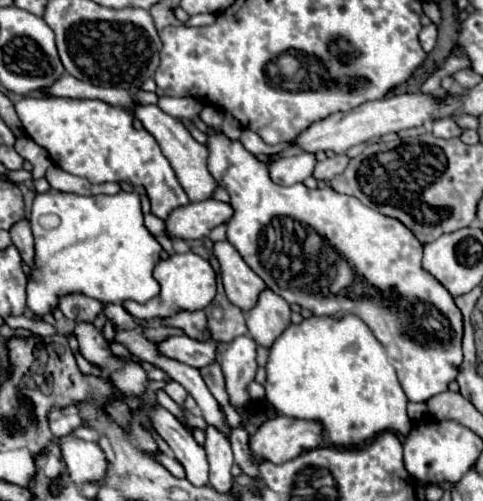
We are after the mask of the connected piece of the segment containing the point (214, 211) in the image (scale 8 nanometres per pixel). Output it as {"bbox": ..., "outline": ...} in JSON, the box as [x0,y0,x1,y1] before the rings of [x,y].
{"bbox":[165,199,231,239],"outline":[[[217,199],[189,203],[169,213],[165,219],[165,235],[169,239],[203,239],[213,227],[229,221],[231,215],[231,205]]]}

